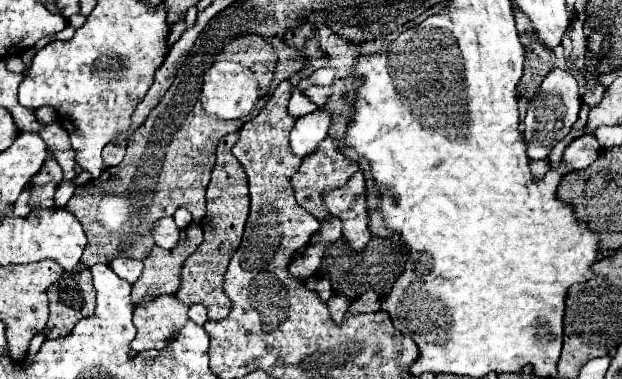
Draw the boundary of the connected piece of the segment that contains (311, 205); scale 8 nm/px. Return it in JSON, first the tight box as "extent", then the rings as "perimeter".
{"extent":[291,137,357,225],"perimeter":[[[331,137],[323,139],[317,147],[317,151],[309,157],[303,159],[299,171],[291,177],[291,185],[293,185],[293,191],[295,191],[295,197],[297,197],[297,203],[301,207],[305,207],[311,215],[315,215],[319,219],[319,223],[323,225],[323,221],[327,221],[329,213],[327,213],[327,207],[323,205],[323,195],[333,191],[333,189],[339,189],[343,187],[351,177],[353,173],[357,171],[357,163],[347,159],[341,151],[337,151],[335,143]]]}

